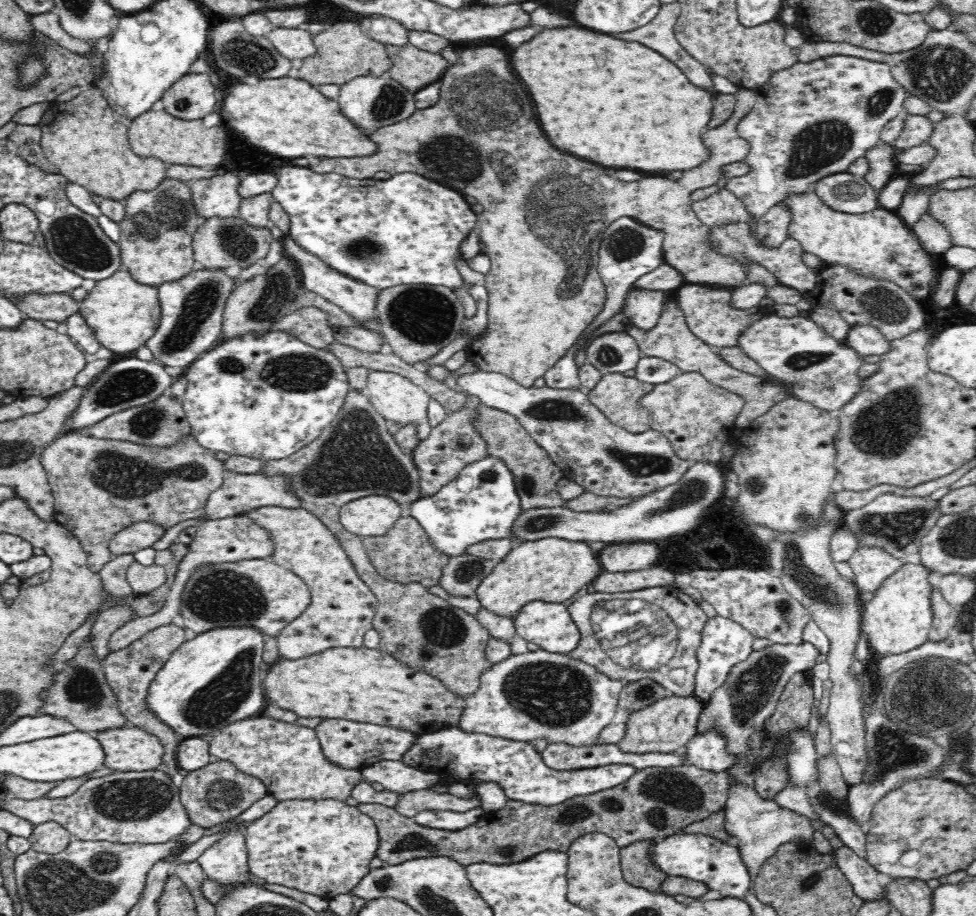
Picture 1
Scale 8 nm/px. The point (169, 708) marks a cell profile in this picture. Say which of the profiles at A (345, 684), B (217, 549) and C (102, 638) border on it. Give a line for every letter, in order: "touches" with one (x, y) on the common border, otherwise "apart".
A: touches (264, 689)
B: apart
C: apart

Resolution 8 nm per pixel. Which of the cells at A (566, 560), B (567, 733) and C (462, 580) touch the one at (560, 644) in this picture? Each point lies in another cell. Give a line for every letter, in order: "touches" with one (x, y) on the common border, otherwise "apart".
A: touches (539, 600)
B: touches (553, 651)
C: apart

